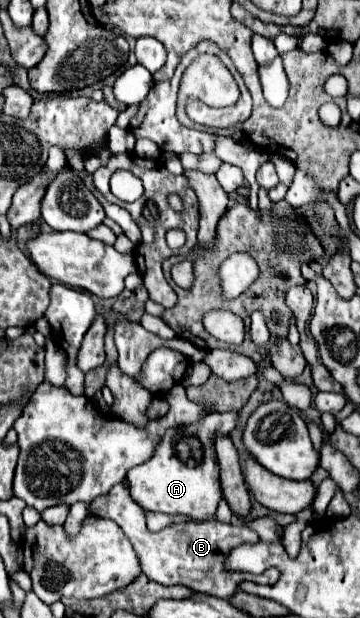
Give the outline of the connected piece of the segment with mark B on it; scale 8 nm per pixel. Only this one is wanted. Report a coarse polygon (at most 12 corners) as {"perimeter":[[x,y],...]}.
{"perimeter":[[122,483],[90,503],[118,523],[144,575],[230,599],[242,581],[226,555],[260,541],[246,525],[172,523],[152,533]]}

